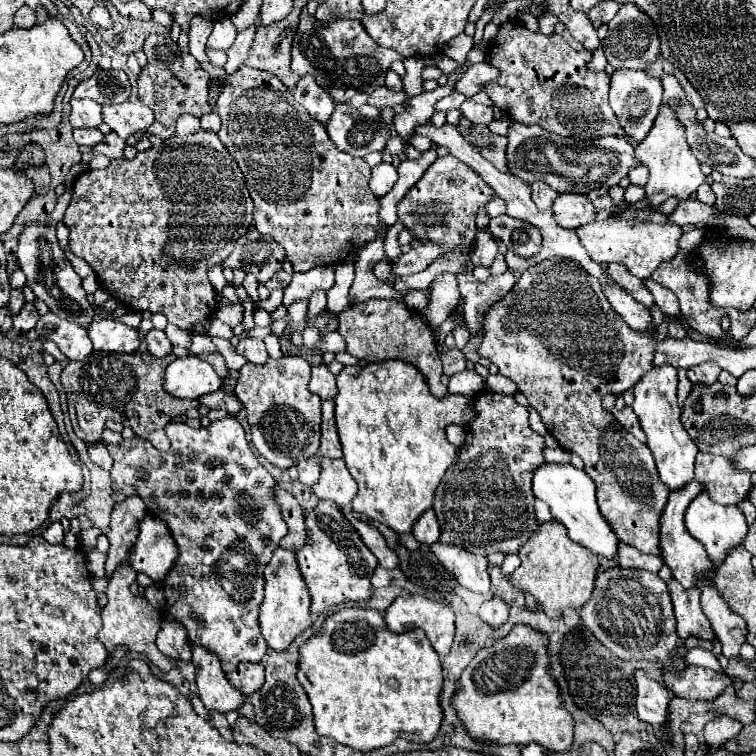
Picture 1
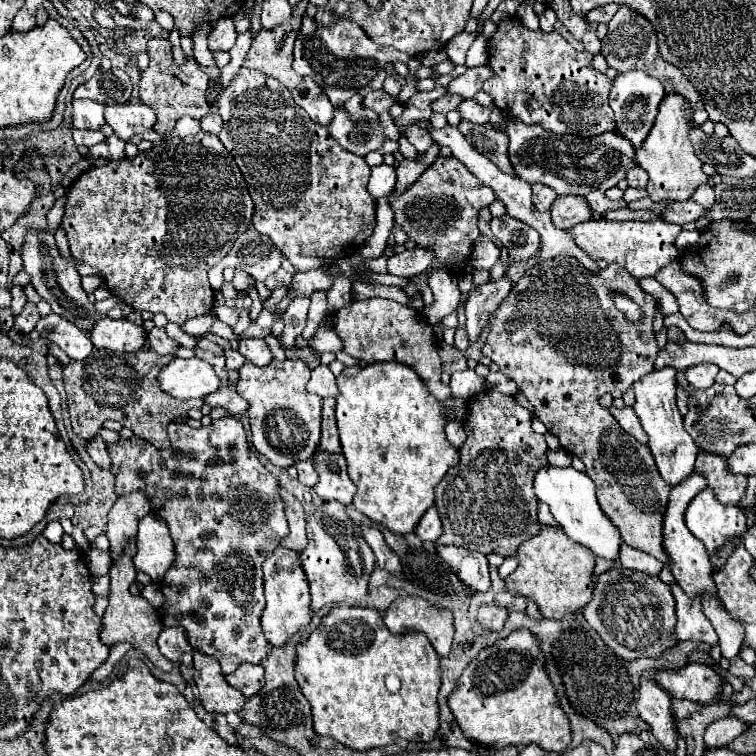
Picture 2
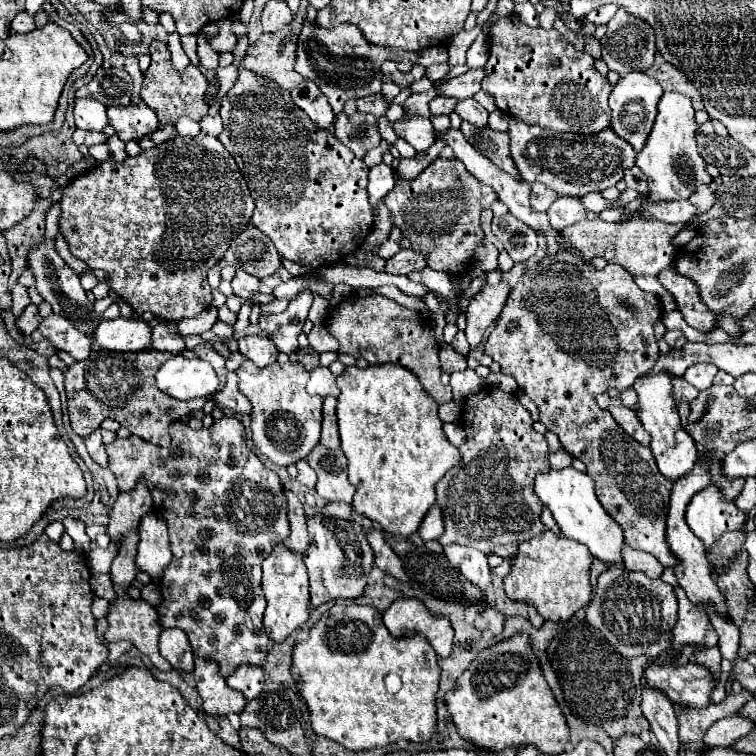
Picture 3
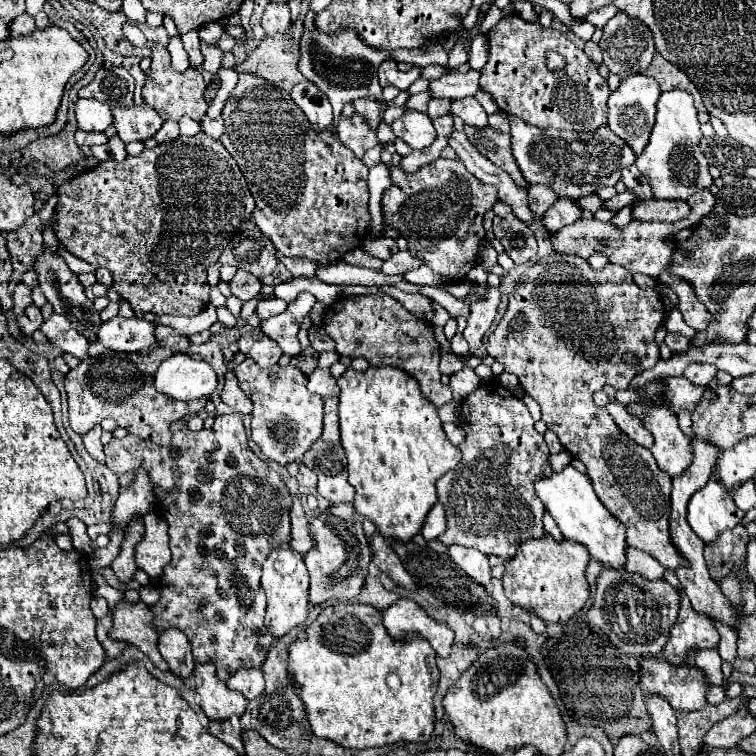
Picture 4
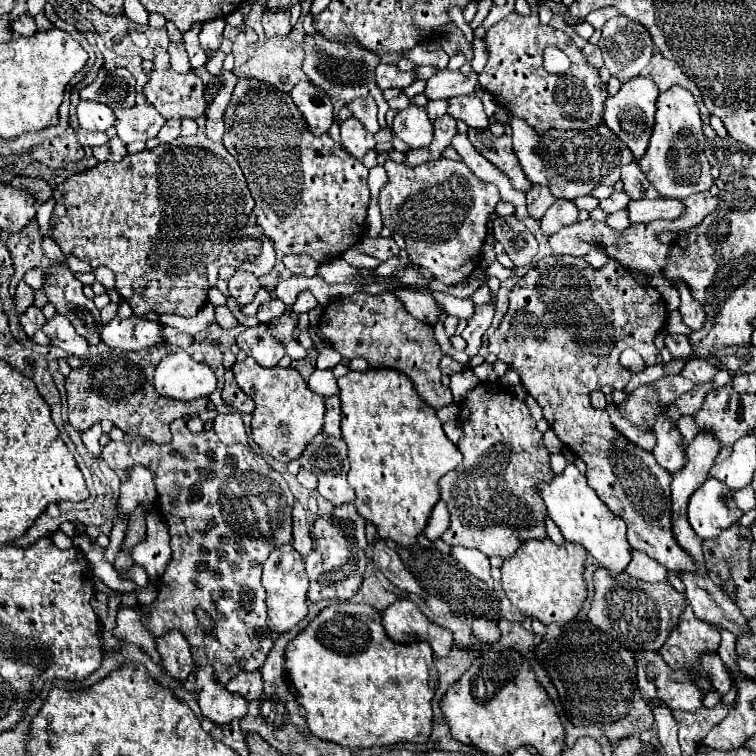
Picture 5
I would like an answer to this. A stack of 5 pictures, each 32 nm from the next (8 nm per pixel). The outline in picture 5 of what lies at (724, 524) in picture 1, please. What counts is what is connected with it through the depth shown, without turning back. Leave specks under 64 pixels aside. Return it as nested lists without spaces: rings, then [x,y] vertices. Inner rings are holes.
[[[706,478],[688,504],[688,522],[704,540],[718,538],[740,516],[742,512],[736,506],[734,490],[716,478]]]

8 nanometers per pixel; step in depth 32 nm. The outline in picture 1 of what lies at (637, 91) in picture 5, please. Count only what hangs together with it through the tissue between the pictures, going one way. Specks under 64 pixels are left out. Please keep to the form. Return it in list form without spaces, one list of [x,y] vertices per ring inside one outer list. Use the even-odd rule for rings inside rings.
[[[620,70],[614,72],[612,82],[610,82],[610,106],[622,126],[622,130],[626,132],[626,136],[640,144],[640,140],[646,138],[646,134],[650,132],[656,116],[658,116],[658,108],[662,104],[662,84],[658,78],[652,78],[650,74],[642,72],[642,70]]]

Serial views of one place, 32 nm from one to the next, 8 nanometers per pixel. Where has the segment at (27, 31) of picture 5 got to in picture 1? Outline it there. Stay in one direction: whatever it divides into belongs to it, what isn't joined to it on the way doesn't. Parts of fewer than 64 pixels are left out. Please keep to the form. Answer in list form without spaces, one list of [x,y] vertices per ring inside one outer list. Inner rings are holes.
[[[22,6],[16,16],[14,16],[14,26],[16,28],[32,28],[36,24],[36,14],[28,6]]]

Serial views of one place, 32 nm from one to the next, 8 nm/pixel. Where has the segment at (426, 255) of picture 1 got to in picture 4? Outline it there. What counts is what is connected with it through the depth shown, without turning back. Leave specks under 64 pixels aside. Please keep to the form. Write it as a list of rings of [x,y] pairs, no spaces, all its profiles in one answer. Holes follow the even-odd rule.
[[[400,250],[398,254],[390,256],[390,258],[382,264],[380,272],[382,272],[382,274],[404,274],[404,272],[408,272],[408,270],[412,270],[412,268],[418,268],[418,266],[420,266],[420,260],[416,260],[408,250]]]

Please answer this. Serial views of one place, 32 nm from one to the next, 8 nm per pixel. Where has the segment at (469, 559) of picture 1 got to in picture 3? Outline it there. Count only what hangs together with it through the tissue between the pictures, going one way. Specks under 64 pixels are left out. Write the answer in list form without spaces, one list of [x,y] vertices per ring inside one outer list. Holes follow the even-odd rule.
[[[456,544],[446,546],[444,554],[452,562],[452,566],[458,568],[462,576],[466,576],[472,584],[480,586],[482,590],[490,586],[490,566],[488,566],[486,554],[466,546],[456,546]]]

